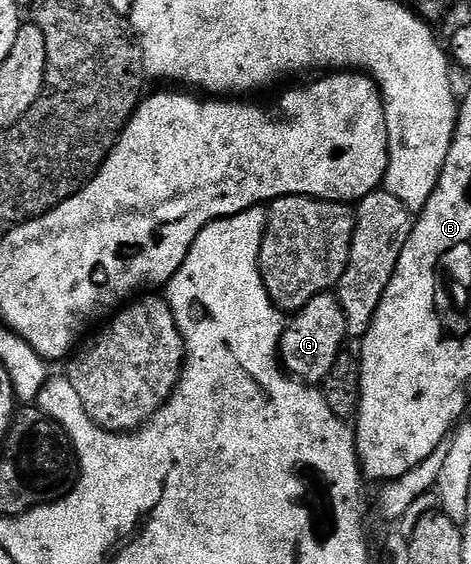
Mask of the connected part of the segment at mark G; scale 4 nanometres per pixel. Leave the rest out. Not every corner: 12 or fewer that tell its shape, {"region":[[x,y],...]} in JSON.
{"region":[[342,302],[293,311],[278,352],[286,373],[320,384],[344,352]]}

